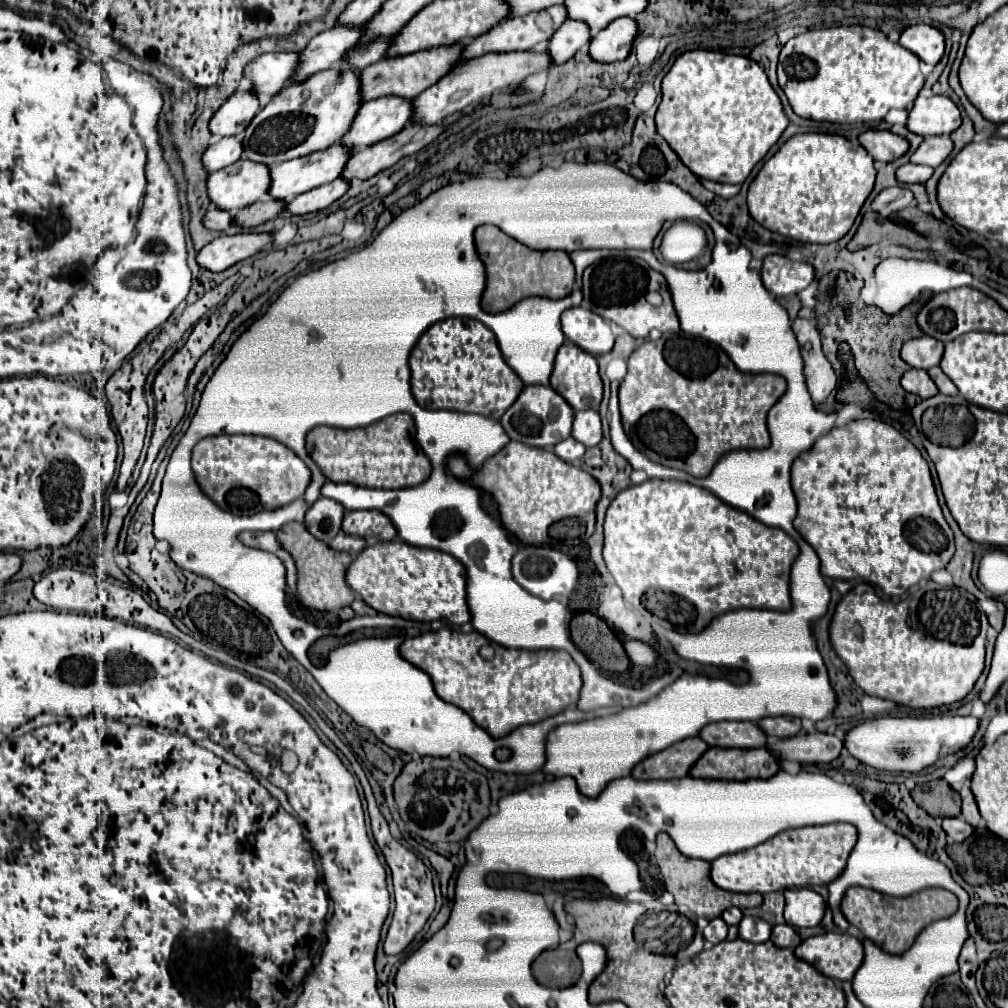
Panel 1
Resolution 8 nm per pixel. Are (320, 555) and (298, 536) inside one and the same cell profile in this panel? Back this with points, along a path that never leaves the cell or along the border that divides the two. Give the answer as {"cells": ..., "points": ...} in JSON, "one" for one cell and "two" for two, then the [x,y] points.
{"cells":"one","points":[[309,547]]}

